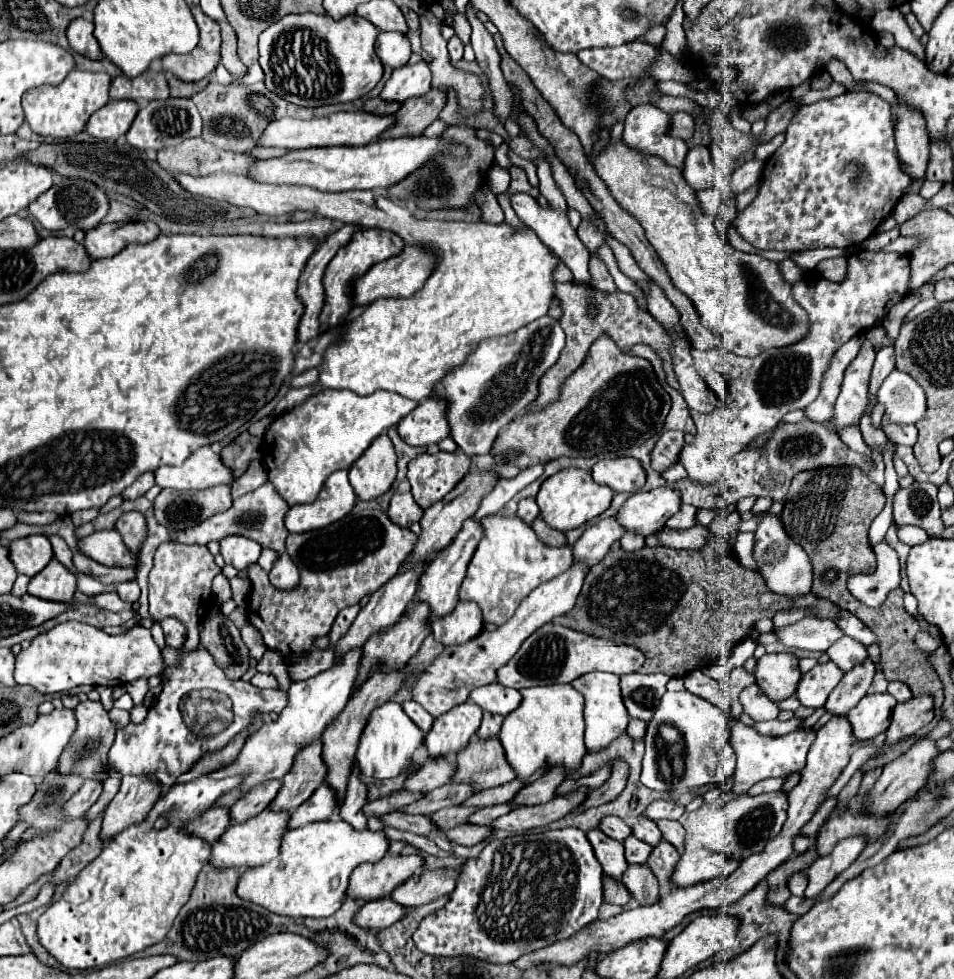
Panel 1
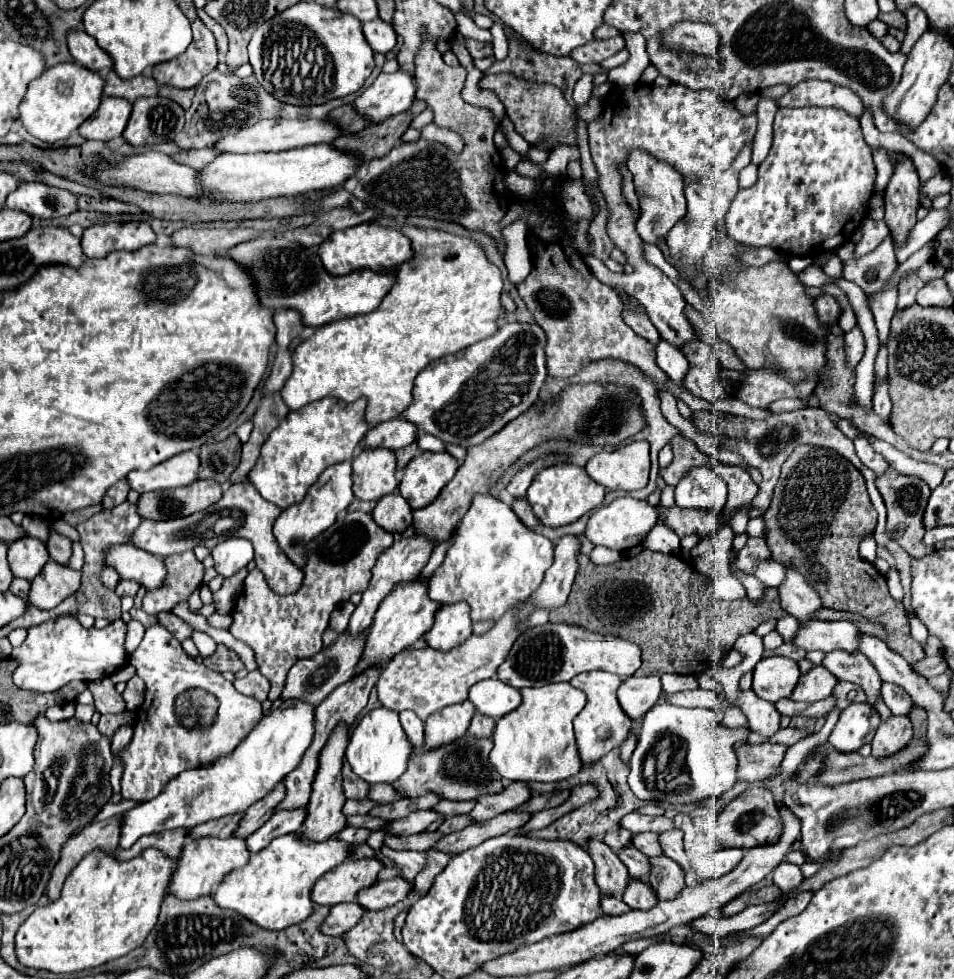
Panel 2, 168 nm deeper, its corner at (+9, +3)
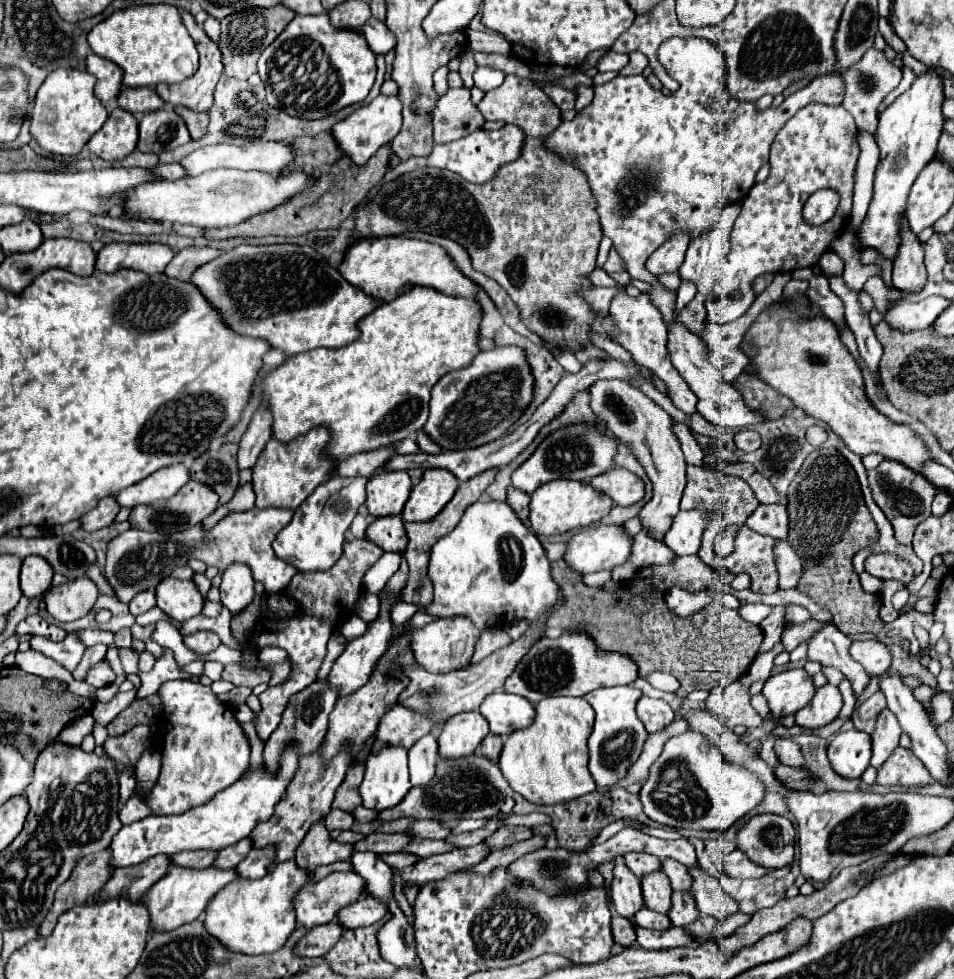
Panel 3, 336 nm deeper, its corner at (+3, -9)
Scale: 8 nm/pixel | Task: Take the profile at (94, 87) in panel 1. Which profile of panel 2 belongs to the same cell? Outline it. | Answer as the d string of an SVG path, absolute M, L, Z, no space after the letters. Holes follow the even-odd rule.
M65 62L51 66L43 72L41 78L29 84L29 90L19 106L21 122L25 130L43 140L43 142L59 142L65 140L73 130L77 130L87 118L95 114L101 104L103 94L103 78L97 72L91 72L75 62Z

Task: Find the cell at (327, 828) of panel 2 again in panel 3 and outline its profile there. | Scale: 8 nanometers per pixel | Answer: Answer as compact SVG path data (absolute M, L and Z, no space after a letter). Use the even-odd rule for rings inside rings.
M325 818L315 822L303 842L297 848L295 862L307 870L313 870L323 864L331 864L337 860L349 860L353 854L353 844L341 844L331 838L331 832L327 832Z

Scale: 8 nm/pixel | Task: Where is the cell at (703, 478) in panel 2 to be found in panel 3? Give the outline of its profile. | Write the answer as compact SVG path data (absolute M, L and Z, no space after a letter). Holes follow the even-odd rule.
M693 508L693 510L683 510L675 516L669 532L665 534L667 546L679 556L685 554L697 554L701 546L701 536L709 524L711 516L707 512Z

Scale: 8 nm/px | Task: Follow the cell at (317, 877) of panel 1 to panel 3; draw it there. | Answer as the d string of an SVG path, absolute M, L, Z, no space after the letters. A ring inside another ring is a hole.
M295 860L279 862L267 876L259 880L239 878L219 890L205 912L205 928L233 952L267 954L285 946L295 930L295 896L311 880L311 872L299 868Z

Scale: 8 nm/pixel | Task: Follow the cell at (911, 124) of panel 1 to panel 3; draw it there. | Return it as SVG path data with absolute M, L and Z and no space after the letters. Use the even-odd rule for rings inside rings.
M907 218L901 220L901 242L893 258L893 284L905 292L917 292L927 280L923 264L923 244L909 228Z

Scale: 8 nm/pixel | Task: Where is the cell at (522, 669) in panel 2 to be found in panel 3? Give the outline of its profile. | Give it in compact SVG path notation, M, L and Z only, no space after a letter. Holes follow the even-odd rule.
M563 634L559 638L541 638L535 642L505 680L505 692L519 694L535 704L547 696L585 696L601 686L631 684L637 676L639 666L631 656L623 652L605 652L585 634Z

